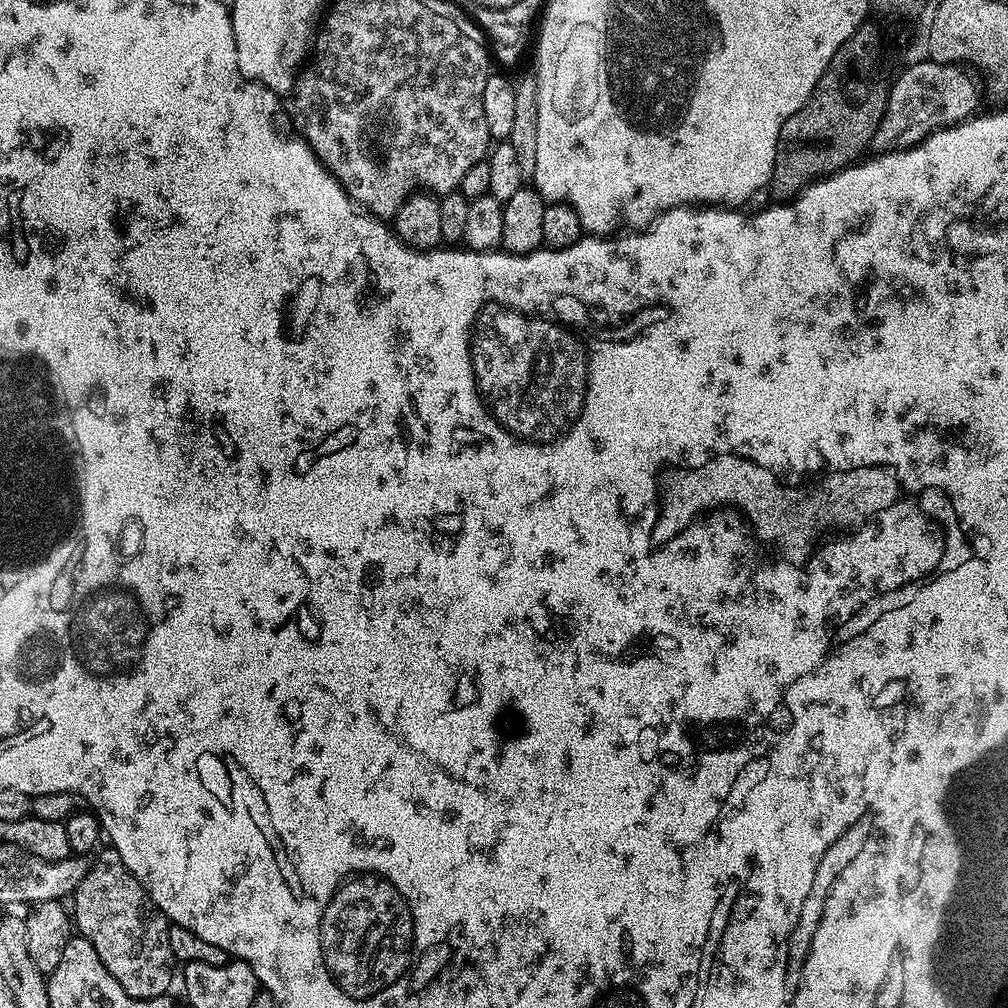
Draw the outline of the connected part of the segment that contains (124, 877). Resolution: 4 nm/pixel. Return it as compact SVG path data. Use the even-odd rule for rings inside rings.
M115 855L93 863L76 887L74 928L98 950L98 958L135 1000L163 996L172 984L174 957L168 945L170 921Z

